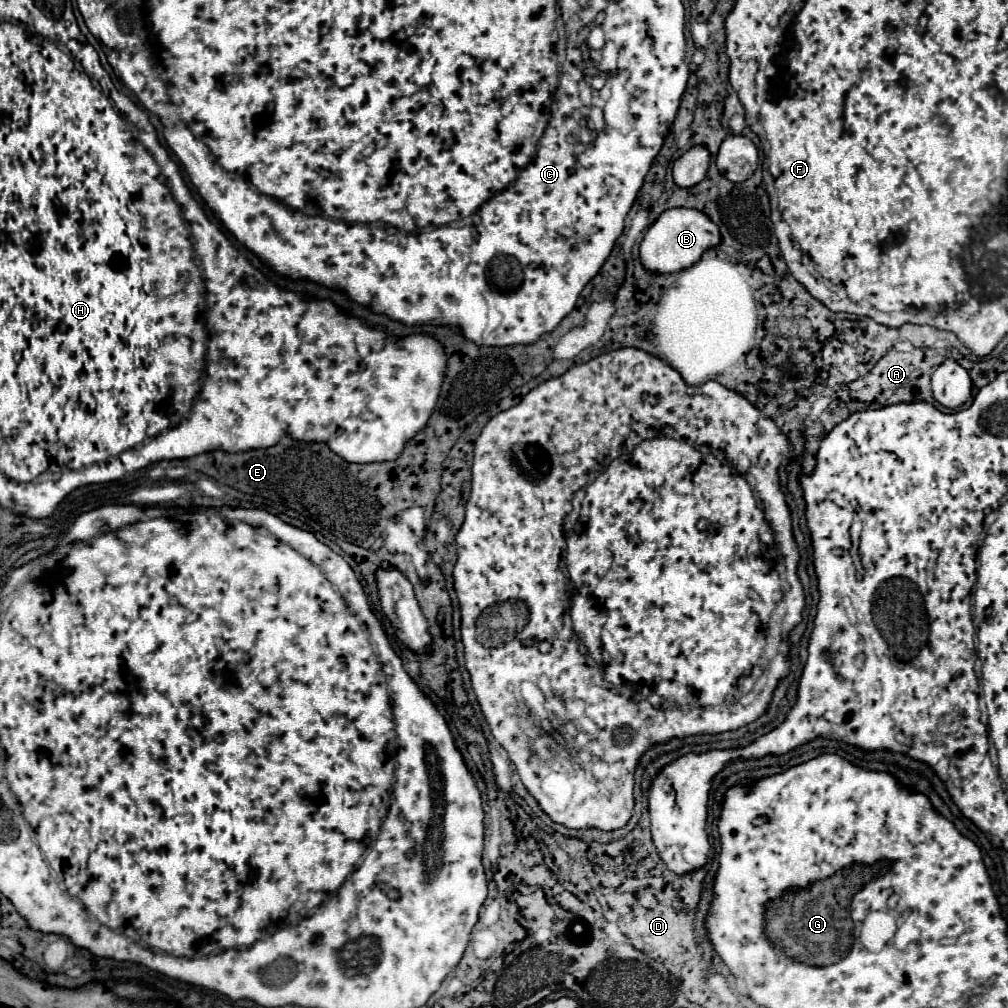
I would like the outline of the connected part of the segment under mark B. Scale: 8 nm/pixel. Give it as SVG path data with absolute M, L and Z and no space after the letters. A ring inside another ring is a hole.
M679 207L679 209L669 209L659 215L659 219L645 233L639 255L641 255L641 263L649 271L677 273L685 267L691 267L693 263L697 263L697 259L701 259L701 255L707 249L717 247L717 243L721 243L719 227L705 213L701 213L697 209Z

